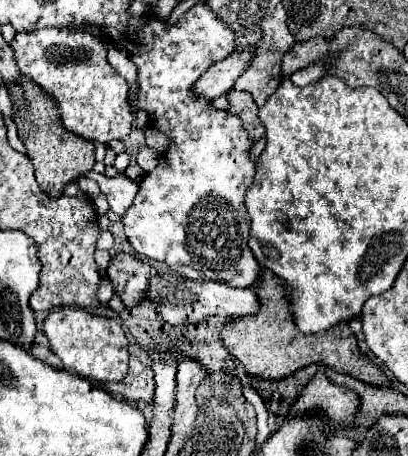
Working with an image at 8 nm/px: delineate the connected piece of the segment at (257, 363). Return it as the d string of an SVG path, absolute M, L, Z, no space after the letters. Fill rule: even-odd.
M263 269L263 281L255 289L261 301L259 313L251 317L239 317L229 321L223 331L221 339L229 353L241 361L245 371L251 377L261 377L261 379L285 379L291 373L311 365L311 363L321 363L325 367L331 367L339 373L351 375L367 385L373 387L391 387L391 381L385 377L385 373L365 355L359 351L357 339L353 331L349 329L349 323L339 323L325 333L301 333L299 327L293 321L291 313L291 303L287 301L287 291L289 285L279 281L271 271Z

